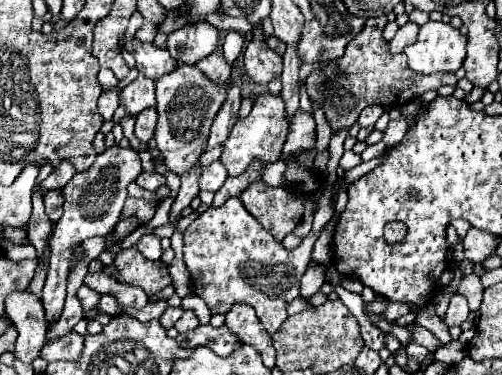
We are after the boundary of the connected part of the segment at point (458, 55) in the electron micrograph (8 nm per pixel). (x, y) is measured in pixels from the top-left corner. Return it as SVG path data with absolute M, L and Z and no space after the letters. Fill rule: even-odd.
M428 21L420 27L418 41L404 49L408 67L430 75L436 71L456 71L466 57L466 37L448 23Z

